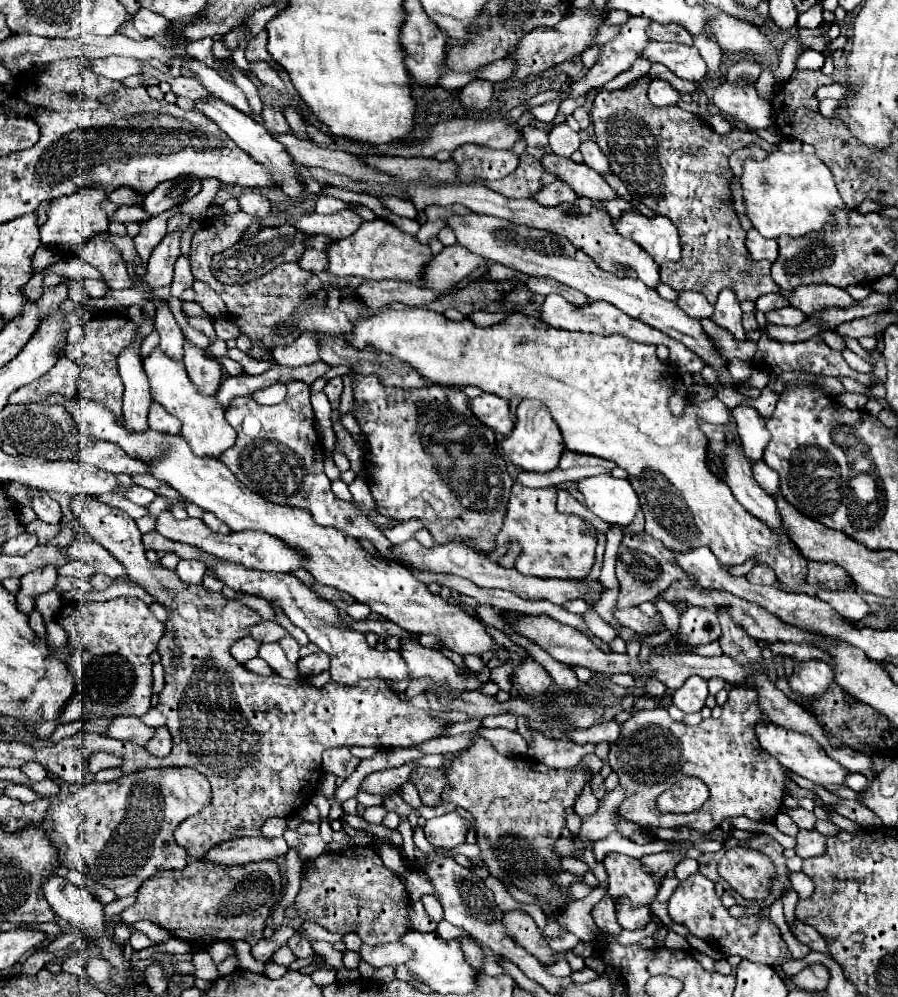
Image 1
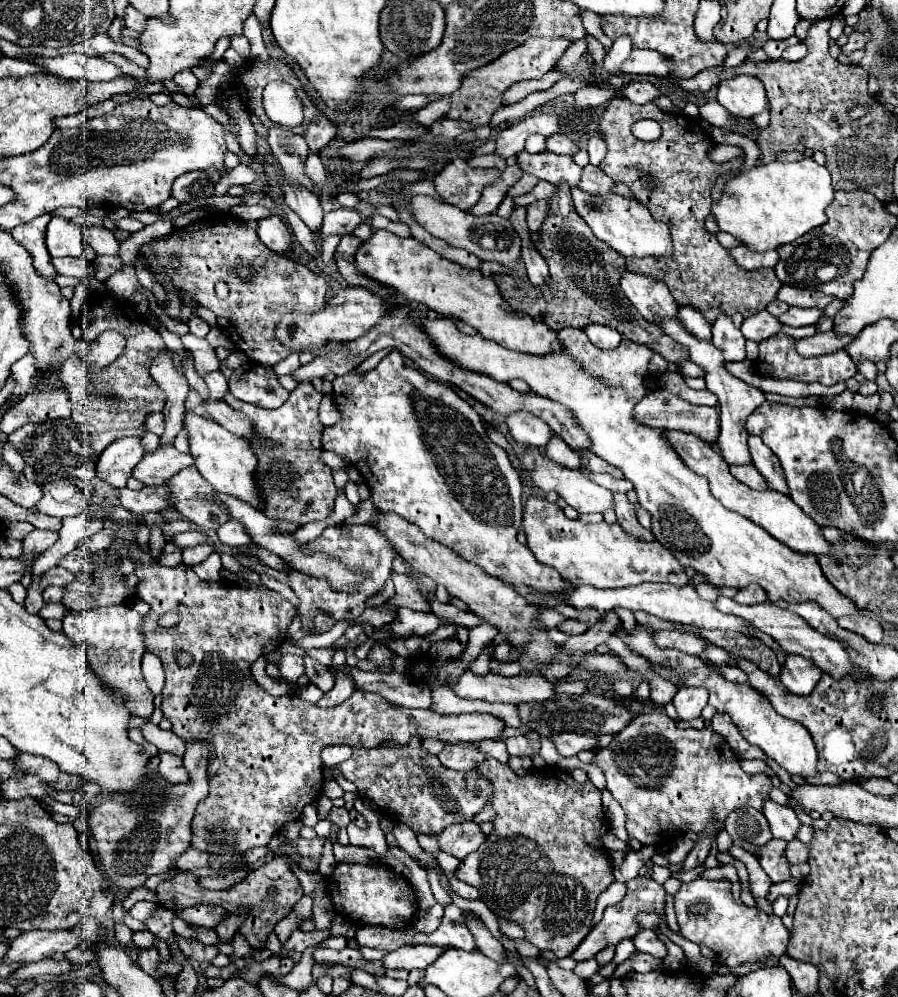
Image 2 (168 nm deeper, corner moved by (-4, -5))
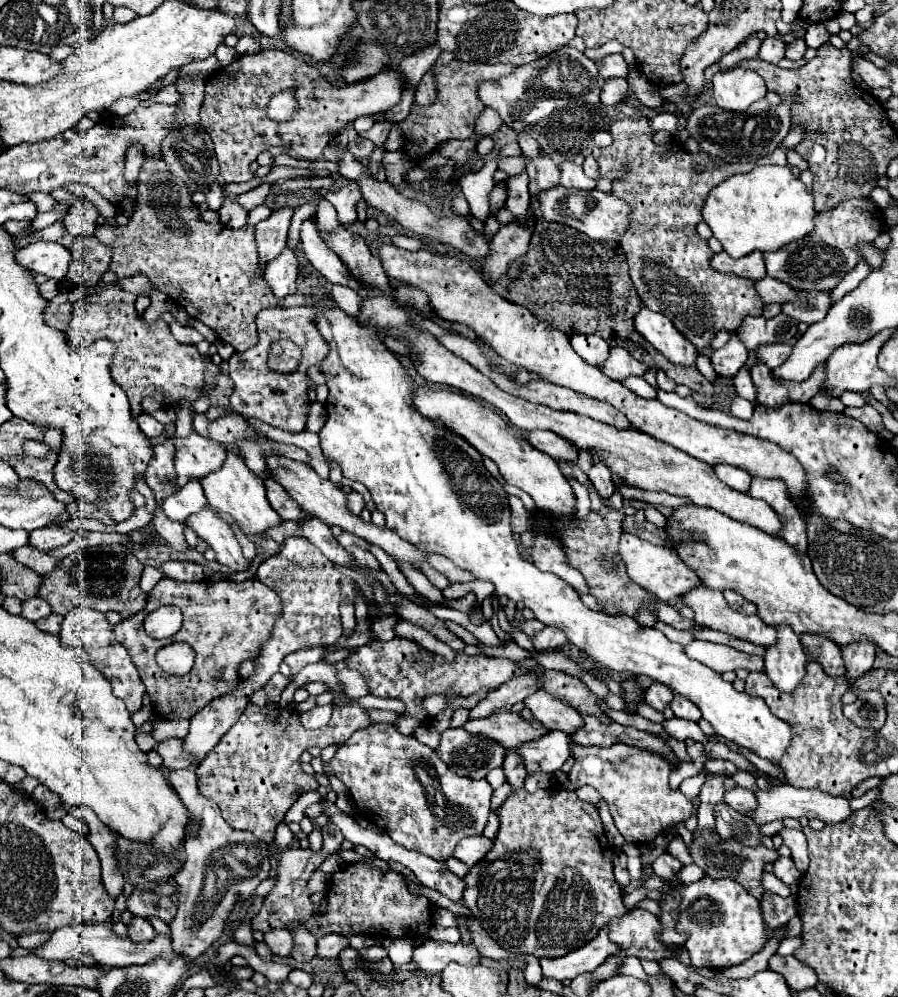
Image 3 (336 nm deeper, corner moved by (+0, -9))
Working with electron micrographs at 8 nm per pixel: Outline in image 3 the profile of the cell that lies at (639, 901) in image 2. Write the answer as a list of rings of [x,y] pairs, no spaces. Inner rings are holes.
[[[603,927],[593,941],[589,941],[575,953],[567,953],[559,959],[539,959],[539,963],[543,969],[543,977],[563,981],[563,979],[575,979],[577,975],[595,971],[609,955],[615,955],[615,953],[619,953],[619,947],[609,941],[607,927]]]

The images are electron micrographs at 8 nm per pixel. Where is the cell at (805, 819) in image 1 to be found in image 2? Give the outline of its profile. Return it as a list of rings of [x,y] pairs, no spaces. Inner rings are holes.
[[[765,801],[763,805],[763,815],[767,817],[769,821],[769,827],[771,827],[771,835],[773,839],[783,839],[783,841],[793,841],[799,827],[801,827],[801,821],[797,817],[797,813],[791,809],[791,807],[783,807],[783,805],[777,805],[775,801]]]

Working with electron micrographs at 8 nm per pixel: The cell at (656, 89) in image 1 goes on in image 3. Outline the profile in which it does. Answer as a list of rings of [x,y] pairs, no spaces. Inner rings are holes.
[[[623,77],[607,79],[601,89],[601,103],[603,105],[617,105],[627,91],[627,81]]]

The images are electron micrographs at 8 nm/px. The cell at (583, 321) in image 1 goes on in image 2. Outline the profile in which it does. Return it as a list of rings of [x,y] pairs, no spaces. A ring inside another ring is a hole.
[[[591,323],[585,327],[587,337],[591,339],[591,343],[599,349],[613,349],[621,343],[621,333],[611,329],[609,325],[599,325],[599,323]]]

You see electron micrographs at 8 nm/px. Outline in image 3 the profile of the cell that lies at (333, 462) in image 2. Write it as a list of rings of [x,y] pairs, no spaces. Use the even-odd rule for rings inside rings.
[[[229,453],[223,467],[207,477],[201,479],[201,485],[205,489],[205,495],[209,499],[209,505],[217,511],[223,511],[223,513],[229,513],[235,523],[241,527],[241,531],[255,543],[257,547],[257,555],[269,559],[273,555],[277,555],[281,551],[281,545],[277,541],[271,541],[267,537],[267,529],[271,527],[277,527],[281,525],[281,519],[279,515],[271,509],[267,497],[265,497],[265,487],[263,487],[263,481],[257,479],[249,469],[247,465],[243,463],[243,459],[239,459],[237,455]]]

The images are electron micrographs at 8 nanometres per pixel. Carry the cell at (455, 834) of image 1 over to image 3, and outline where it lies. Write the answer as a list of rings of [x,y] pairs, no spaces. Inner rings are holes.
[[[475,835],[475,837],[465,837],[463,841],[459,841],[459,845],[455,847],[455,859],[463,861],[465,865],[473,867],[475,863],[479,863],[493,847],[493,841],[483,837],[483,835]]]

